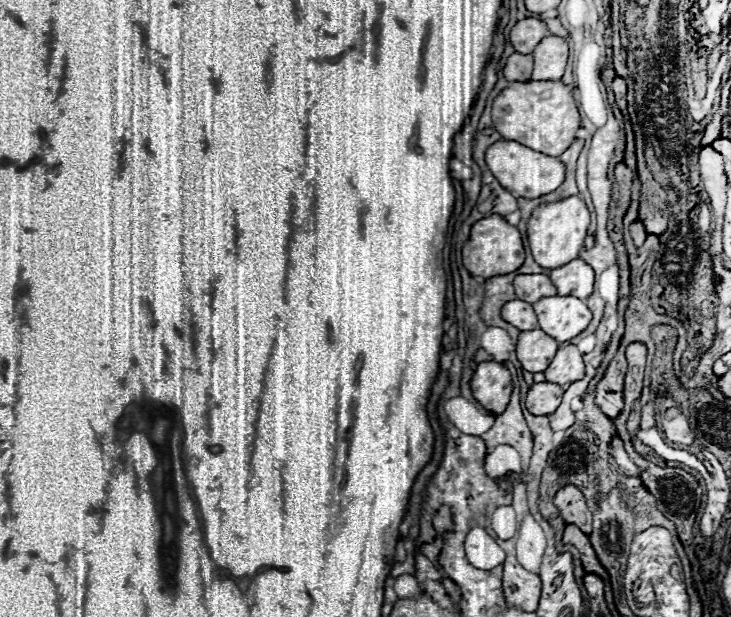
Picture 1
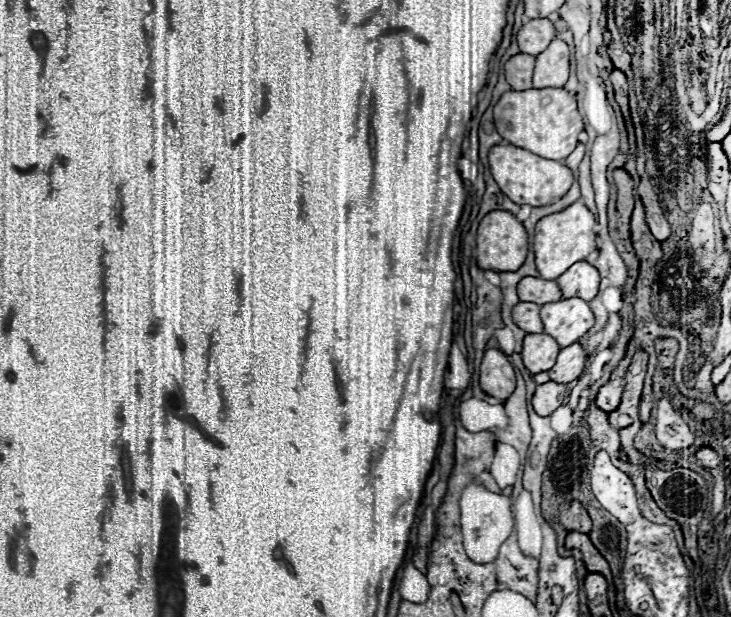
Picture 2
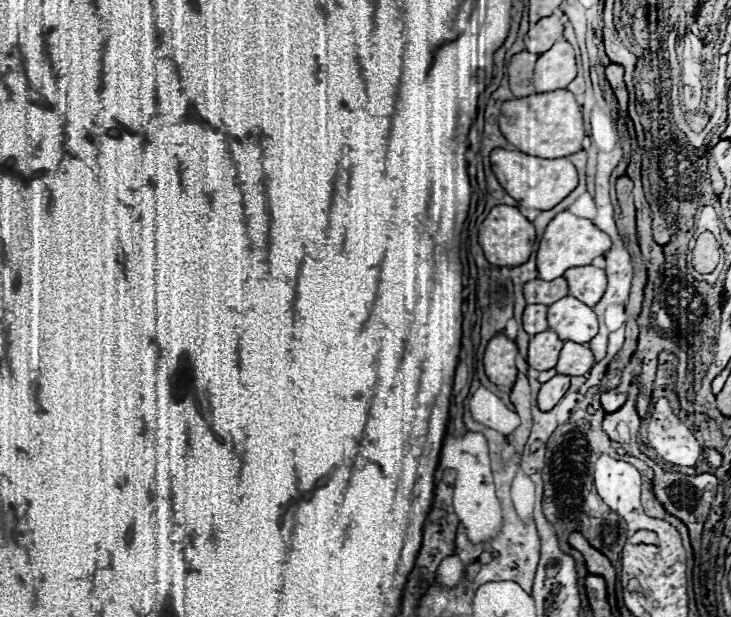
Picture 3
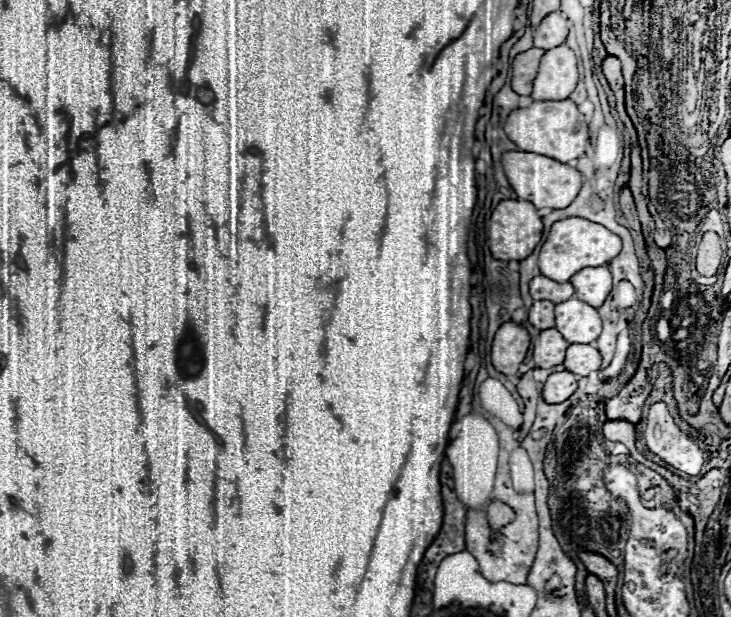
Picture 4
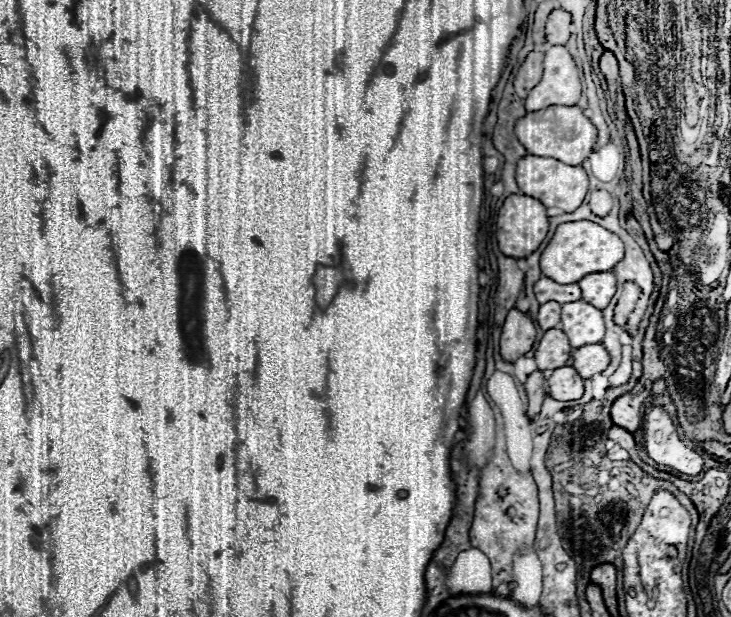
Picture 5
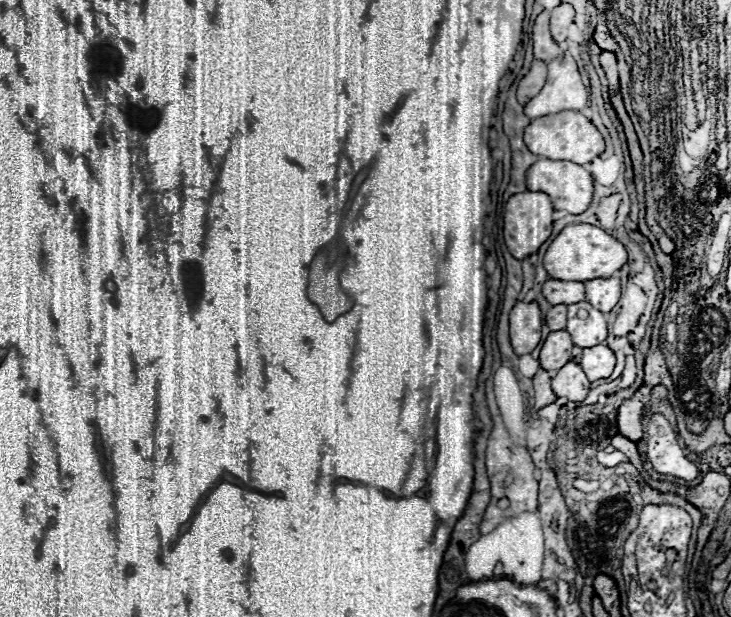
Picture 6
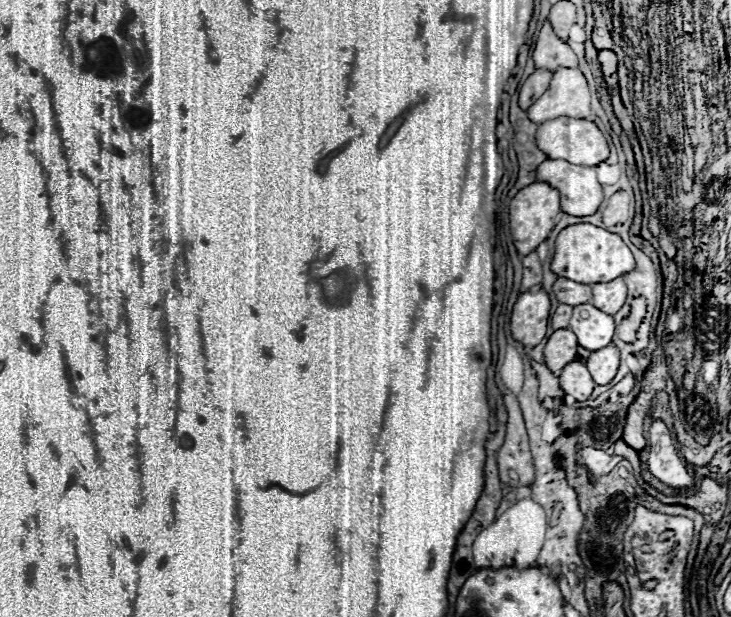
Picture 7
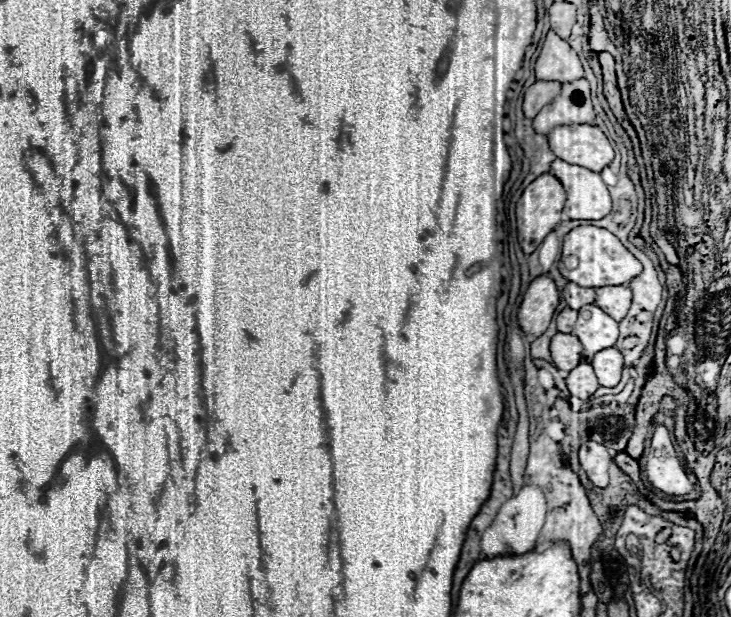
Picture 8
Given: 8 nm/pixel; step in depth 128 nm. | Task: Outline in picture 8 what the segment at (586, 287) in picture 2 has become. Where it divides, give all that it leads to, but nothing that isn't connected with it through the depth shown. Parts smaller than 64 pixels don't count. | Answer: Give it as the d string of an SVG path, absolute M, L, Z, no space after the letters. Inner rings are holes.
M602 286L596 288L596 306L608 312L616 322L620 322L632 304L632 292L628 286Z

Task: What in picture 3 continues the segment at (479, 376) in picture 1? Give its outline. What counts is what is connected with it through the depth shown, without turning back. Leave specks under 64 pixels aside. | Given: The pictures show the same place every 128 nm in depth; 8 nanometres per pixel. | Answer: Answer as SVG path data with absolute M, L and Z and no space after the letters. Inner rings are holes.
M498 332L484 354L484 370L488 378L498 386L512 386L516 382L516 360L518 344L510 340L504 332Z

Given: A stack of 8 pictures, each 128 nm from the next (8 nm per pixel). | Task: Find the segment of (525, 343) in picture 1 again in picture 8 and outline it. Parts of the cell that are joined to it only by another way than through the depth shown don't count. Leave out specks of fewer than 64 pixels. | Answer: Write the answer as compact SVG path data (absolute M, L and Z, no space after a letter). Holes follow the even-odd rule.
M558 332L550 342L554 366L560 370L566 370L566 372L570 372L572 368L576 368L582 362L582 350L584 348L582 348L580 340L572 334Z

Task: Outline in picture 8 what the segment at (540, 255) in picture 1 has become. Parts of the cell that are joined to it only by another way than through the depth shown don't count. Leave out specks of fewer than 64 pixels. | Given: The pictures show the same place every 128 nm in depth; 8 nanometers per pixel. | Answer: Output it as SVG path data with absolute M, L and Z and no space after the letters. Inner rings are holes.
M578 226L564 238L564 250L558 262L558 270L570 282L584 284L586 288L600 288L600 286L630 284L630 280L642 272L642 264L606 228Z

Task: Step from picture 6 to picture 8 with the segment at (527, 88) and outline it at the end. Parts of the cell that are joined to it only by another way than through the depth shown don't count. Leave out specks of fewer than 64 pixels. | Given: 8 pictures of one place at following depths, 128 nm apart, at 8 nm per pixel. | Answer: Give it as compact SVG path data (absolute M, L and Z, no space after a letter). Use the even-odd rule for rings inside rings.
M536 80L536 82L526 90L526 94L524 94L524 114L526 114L526 118L534 120L536 114L560 94L560 90L562 90L562 84Z

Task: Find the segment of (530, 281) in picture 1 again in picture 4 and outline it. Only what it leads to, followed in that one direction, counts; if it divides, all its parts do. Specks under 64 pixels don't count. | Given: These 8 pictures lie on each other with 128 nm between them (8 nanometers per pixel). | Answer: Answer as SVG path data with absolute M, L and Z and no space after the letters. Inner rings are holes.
M536 276L530 282L530 294L534 300L552 300L554 304L558 304L574 296L574 286L570 282L558 284L546 276Z

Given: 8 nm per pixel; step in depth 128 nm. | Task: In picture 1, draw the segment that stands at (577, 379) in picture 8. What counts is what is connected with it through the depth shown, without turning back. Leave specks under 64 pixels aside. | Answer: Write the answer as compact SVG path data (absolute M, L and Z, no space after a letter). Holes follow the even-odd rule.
M550 382L532 384L526 396L526 408L530 412L536 412L538 416L552 414L560 406L562 394L564 394L564 388L558 384L550 384Z

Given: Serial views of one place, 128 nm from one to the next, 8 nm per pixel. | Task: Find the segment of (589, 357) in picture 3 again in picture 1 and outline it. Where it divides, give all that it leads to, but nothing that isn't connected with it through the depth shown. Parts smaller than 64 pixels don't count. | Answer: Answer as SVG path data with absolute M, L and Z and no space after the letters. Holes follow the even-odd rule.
M568 344L558 350L550 366L544 370L546 380L552 380L552 384L572 384L576 380L584 378L584 362L582 354L574 344Z

